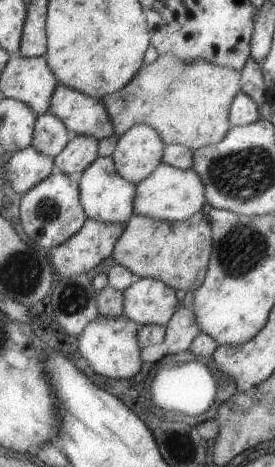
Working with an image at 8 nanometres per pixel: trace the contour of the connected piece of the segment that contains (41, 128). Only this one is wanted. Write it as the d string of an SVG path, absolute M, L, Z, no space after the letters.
M47 111L36 117L31 147L38 153L53 158L68 144L70 136L62 121Z

